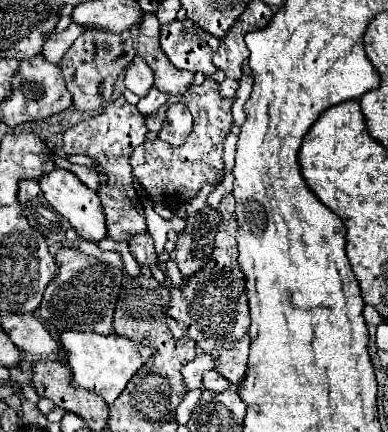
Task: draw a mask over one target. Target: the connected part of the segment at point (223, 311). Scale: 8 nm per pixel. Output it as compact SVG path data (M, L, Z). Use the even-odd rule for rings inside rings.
M232 193L225 194L217 211L229 212L229 225L219 229L211 259L195 275L185 277L181 287L171 287L171 301L167 309L167 325L175 339L191 339L203 353L215 359L215 371L219 371L229 383L241 385L247 371L249 355L249 301L245 289L245 275L239 265L237 251L237 221L233 217L236 201Z

